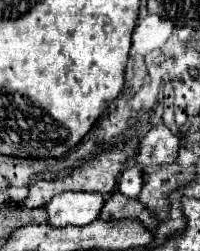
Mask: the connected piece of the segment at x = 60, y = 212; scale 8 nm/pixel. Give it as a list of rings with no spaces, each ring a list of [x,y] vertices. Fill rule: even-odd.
[[[64,192],[54,196],[46,204],[48,224],[54,228],[64,226],[86,226],[96,220],[100,208],[104,204],[102,194],[94,192]]]

